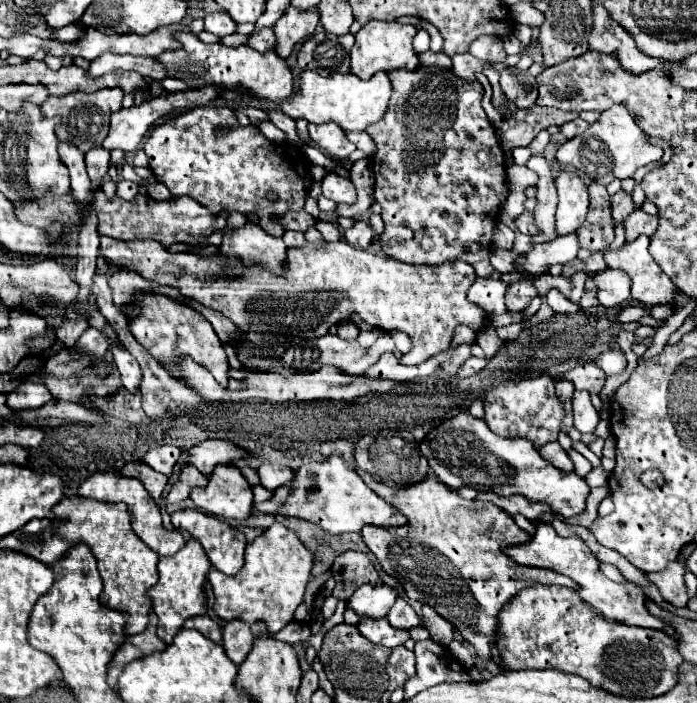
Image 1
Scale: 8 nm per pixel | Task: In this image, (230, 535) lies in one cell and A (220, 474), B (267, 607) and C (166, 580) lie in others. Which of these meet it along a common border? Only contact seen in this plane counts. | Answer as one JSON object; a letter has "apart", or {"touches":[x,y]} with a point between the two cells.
{"A":{"touches":[214,515]},"B":{"touches":[238,571]},"C":{"touches":[204,550]}}

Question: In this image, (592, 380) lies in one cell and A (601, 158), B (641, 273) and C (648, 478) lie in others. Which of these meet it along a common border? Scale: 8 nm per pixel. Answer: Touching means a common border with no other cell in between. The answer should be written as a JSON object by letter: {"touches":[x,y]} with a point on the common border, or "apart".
{"A":"apart","B":"apart","C":"apart"}

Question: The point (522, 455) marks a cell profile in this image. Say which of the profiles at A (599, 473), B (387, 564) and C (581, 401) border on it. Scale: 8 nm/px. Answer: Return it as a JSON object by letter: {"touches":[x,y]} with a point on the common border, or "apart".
{"A":{"touches":[587,483]},"B":{"touches":[441,482]},"C":"apart"}

